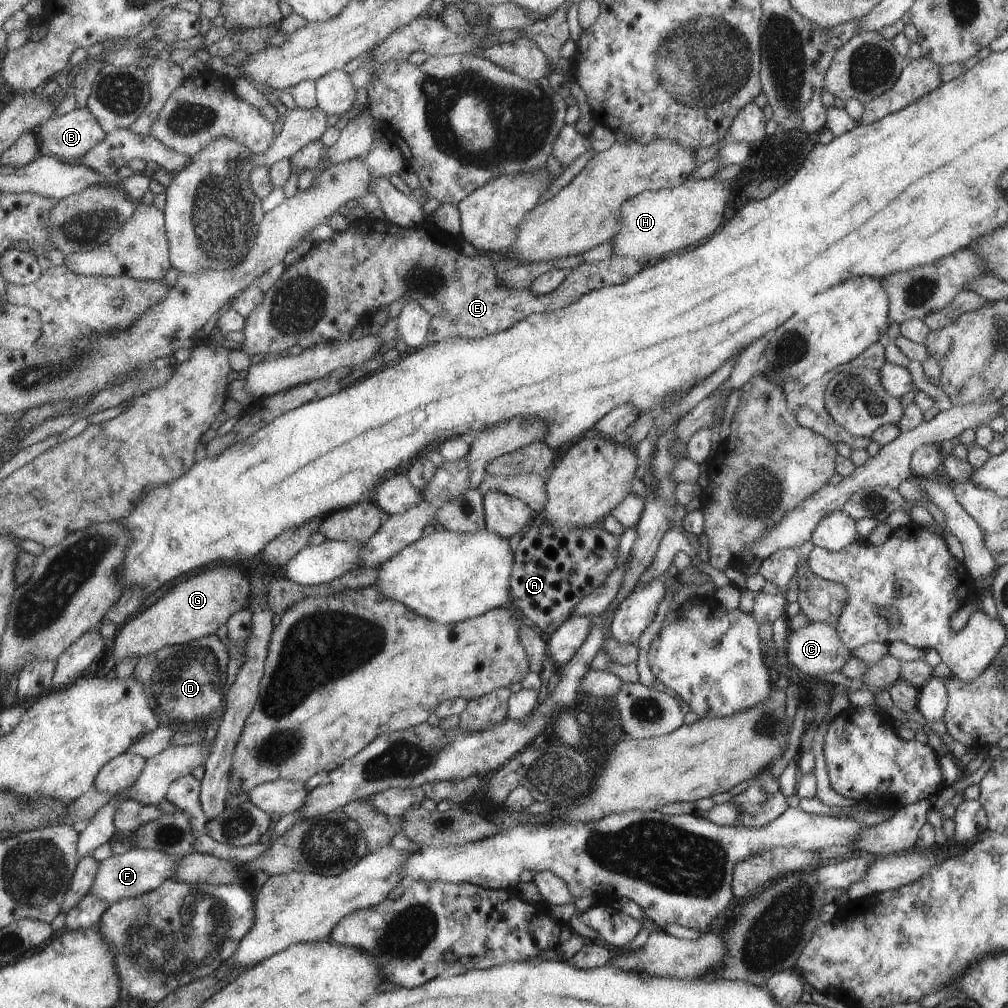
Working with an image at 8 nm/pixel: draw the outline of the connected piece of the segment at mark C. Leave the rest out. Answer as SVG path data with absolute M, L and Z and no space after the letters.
M821 622L788 631L786 641L787 662L808 676L838 672L850 658L834 628Z

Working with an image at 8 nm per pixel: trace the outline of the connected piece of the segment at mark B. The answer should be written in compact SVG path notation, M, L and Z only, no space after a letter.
M86 106L69 110L68 113L60 117L52 117L38 130L38 137L44 153L54 155L67 162L77 162L84 155L87 155L87 152L103 143L103 140L106 140L106 133Z

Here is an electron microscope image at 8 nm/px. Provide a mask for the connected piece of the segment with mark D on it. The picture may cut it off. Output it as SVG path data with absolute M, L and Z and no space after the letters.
M215 634L193 640L189 646L185 646L175 656L171 656L171 648L167 646L167 648L160 649L159 652L140 658L133 677L140 679L148 687L151 709L157 714L160 725L169 726L178 733L191 733L205 731L217 718L224 717L227 706L224 697L225 680L223 676L227 674L229 649Z

